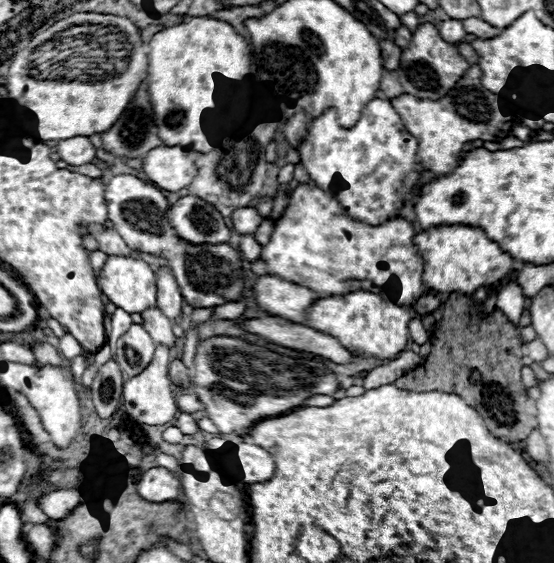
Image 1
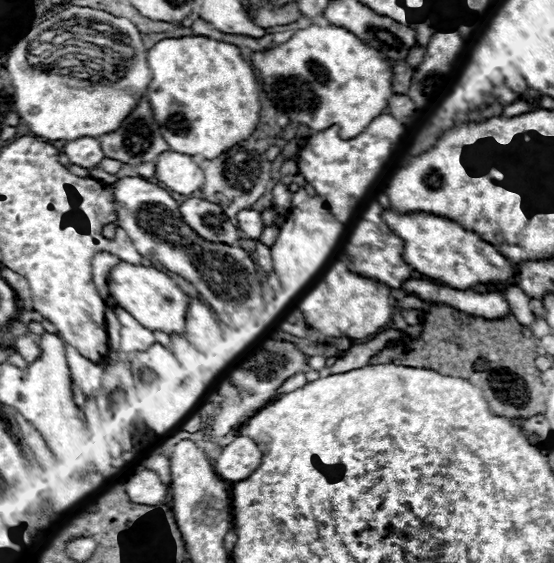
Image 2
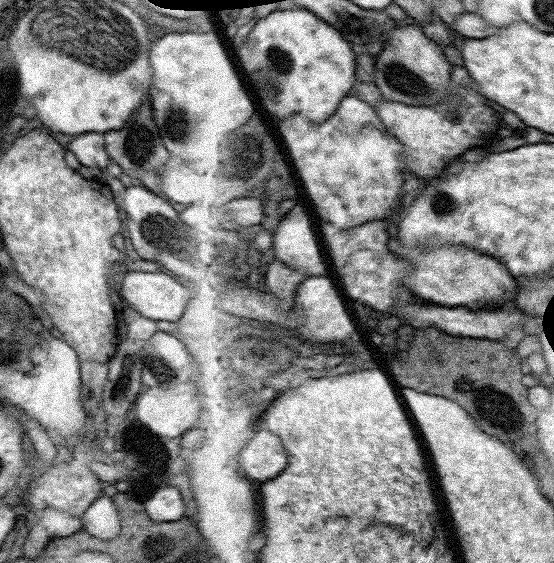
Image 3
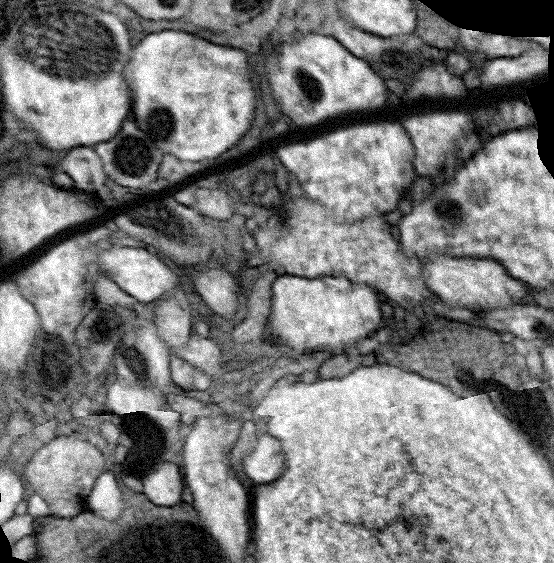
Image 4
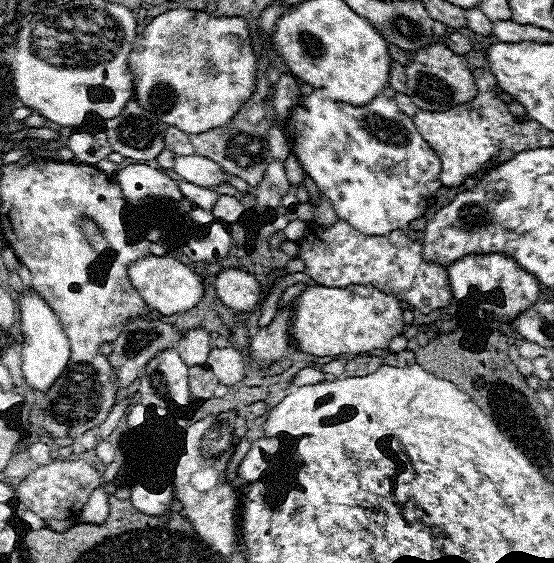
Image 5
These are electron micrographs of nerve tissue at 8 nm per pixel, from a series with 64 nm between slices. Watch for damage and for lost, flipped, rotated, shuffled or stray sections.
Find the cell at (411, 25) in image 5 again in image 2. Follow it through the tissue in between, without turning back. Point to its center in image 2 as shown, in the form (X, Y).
(394, 41)

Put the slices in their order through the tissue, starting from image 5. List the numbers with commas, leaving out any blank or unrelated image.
5, 4, 3, 2, 1

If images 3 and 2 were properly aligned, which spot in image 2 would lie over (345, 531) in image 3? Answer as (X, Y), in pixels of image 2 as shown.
(302, 529)

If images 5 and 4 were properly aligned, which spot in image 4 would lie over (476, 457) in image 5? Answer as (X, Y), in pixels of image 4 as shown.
(486, 459)

